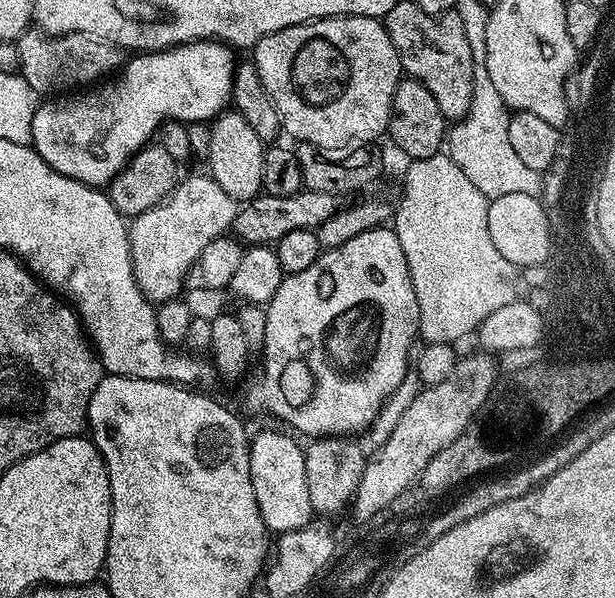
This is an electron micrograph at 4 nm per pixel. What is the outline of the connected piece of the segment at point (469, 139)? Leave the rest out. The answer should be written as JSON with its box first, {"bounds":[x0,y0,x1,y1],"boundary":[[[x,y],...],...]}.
{"bounds":[449,63,543,199],"boundary":[[[477,63],[473,67],[473,103],[466,117],[456,120],[449,129],[449,156],[469,175],[469,183],[479,186],[488,199],[514,193],[536,195],[543,188],[541,174],[525,167],[509,144],[508,116],[507,104],[497,95],[493,79],[489,79],[487,63]]]}

